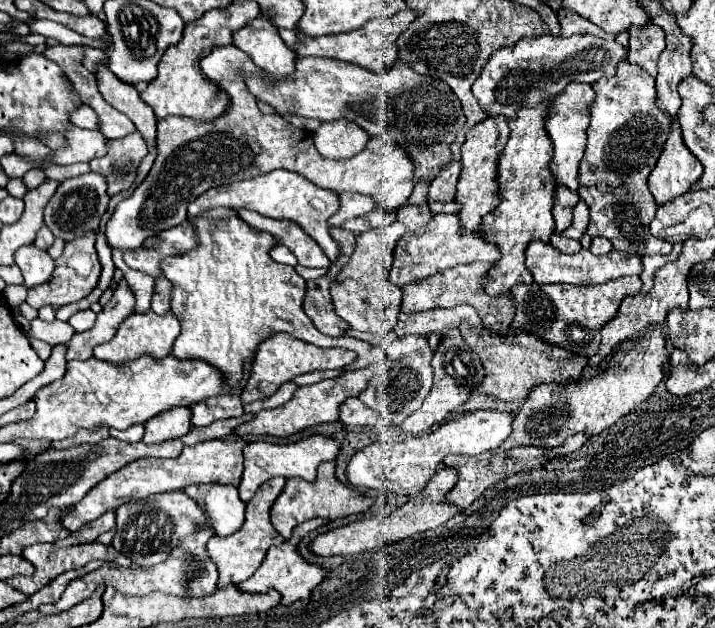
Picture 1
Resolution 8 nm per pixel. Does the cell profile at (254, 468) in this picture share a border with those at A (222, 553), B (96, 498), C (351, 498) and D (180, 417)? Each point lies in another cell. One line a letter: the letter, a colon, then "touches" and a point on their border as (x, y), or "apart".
A: touches (263, 483)
B: touches (242, 465)
C: touches (316, 473)
D: apart

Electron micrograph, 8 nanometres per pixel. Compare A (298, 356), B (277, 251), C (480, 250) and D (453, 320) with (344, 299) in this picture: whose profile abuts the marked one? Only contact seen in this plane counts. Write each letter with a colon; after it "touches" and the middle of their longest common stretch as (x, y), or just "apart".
A: apart
B: apart
C: touches (395, 249)
D: touches (396, 318)

